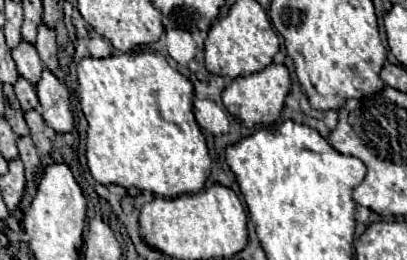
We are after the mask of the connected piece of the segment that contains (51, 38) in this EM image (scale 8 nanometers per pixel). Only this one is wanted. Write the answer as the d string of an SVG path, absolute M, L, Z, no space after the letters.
M46 24L38 26L38 38L36 38L36 50L40 60L50 72L56 72L58 58L56 58L56 32L48 28Z

